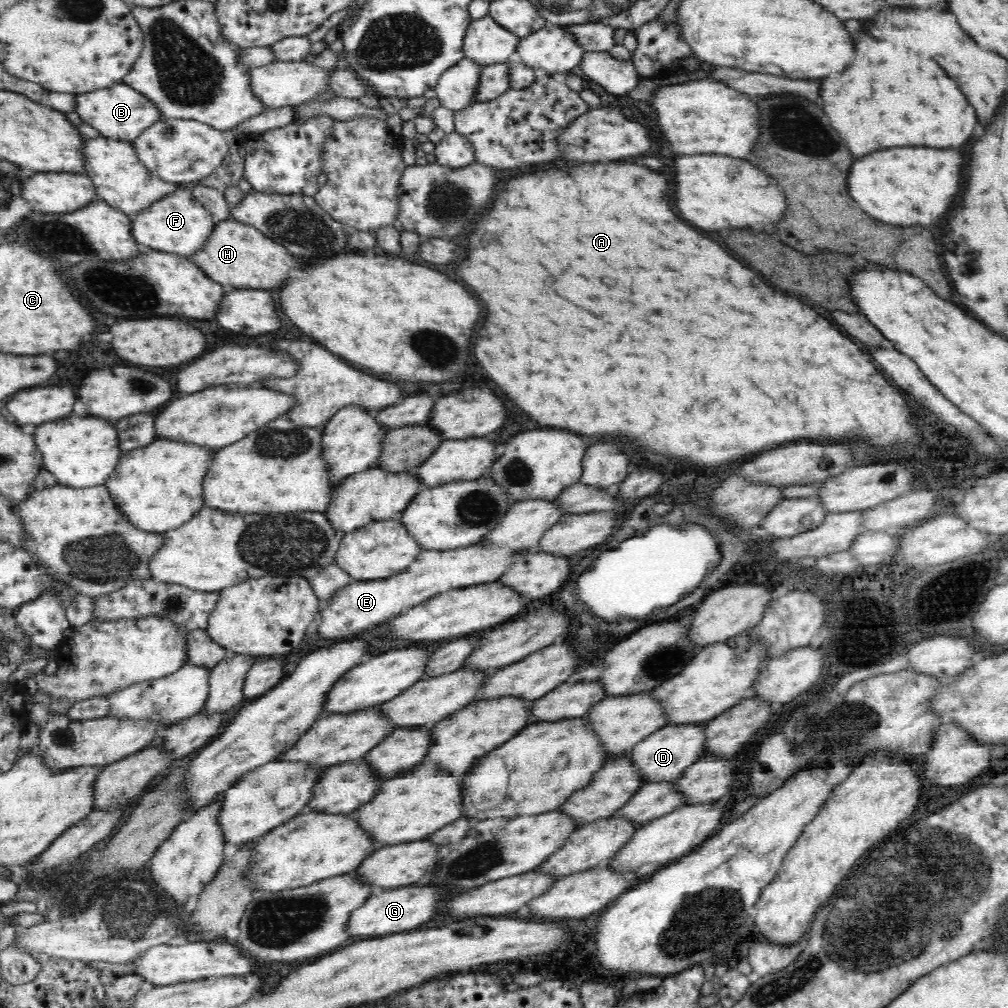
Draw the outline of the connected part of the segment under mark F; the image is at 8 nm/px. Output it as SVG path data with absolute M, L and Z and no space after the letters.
M189 186L181 192L174 193L173 197L167 198L164 202L158 202L149 213L140 214L132 219L134 236L144 248L181 257L192 257L202 252L220 224L212 212L198 202Z

